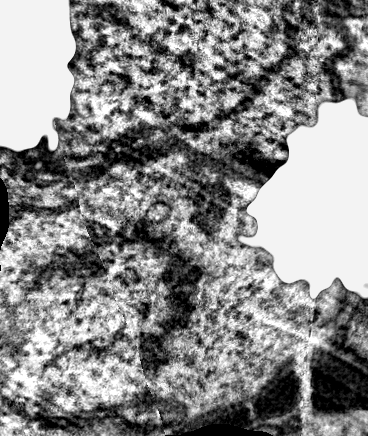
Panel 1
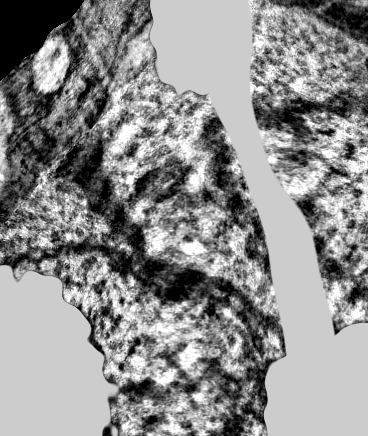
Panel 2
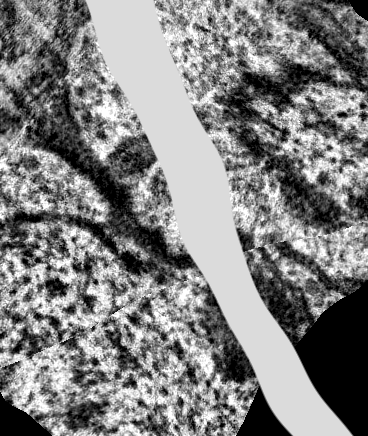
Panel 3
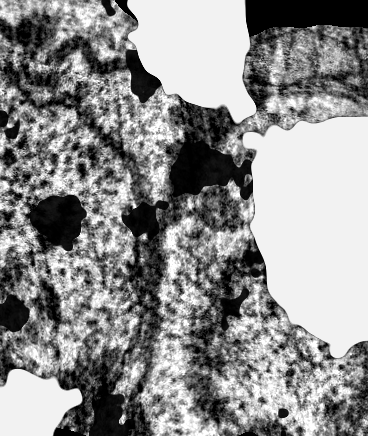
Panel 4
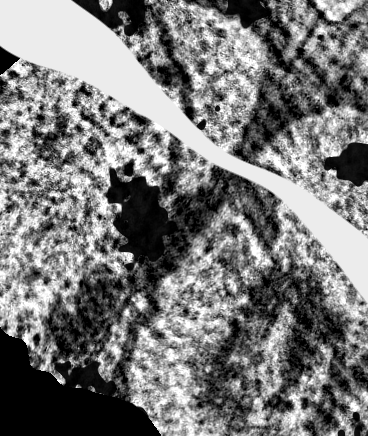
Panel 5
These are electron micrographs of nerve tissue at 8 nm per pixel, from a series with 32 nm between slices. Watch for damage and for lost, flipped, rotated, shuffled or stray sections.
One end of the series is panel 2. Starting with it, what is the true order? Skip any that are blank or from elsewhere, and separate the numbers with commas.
2, 4, 1, 3, 5

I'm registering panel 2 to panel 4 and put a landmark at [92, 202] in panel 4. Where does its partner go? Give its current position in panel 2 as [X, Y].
[94, 293]

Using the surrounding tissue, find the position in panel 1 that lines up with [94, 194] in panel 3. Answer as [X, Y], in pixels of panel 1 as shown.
[215, 156]

